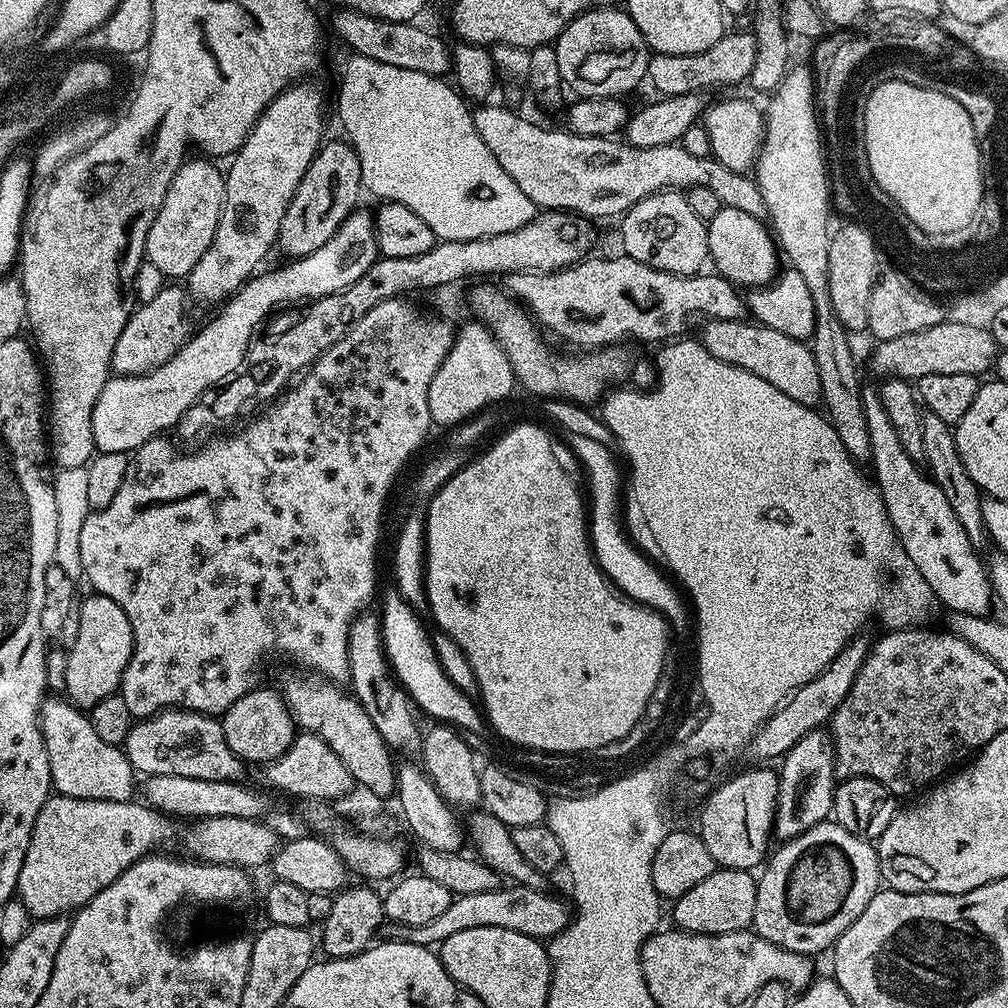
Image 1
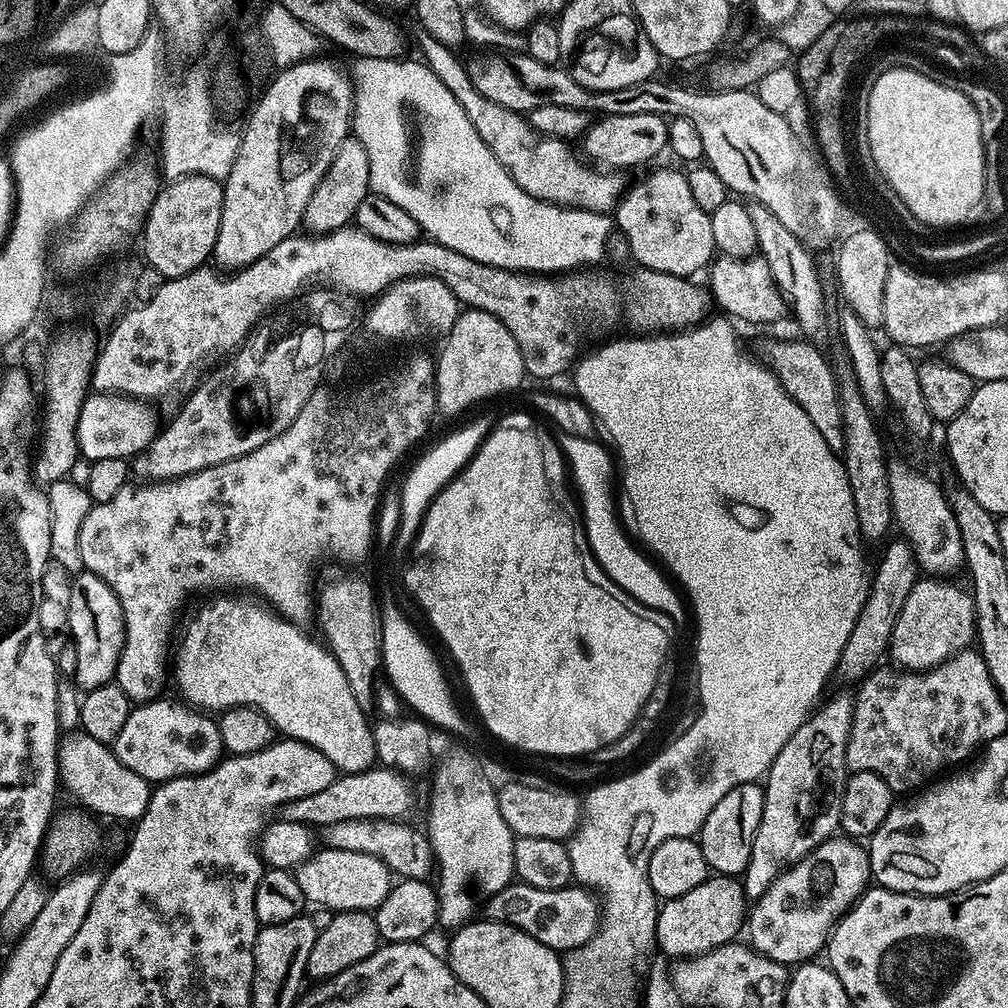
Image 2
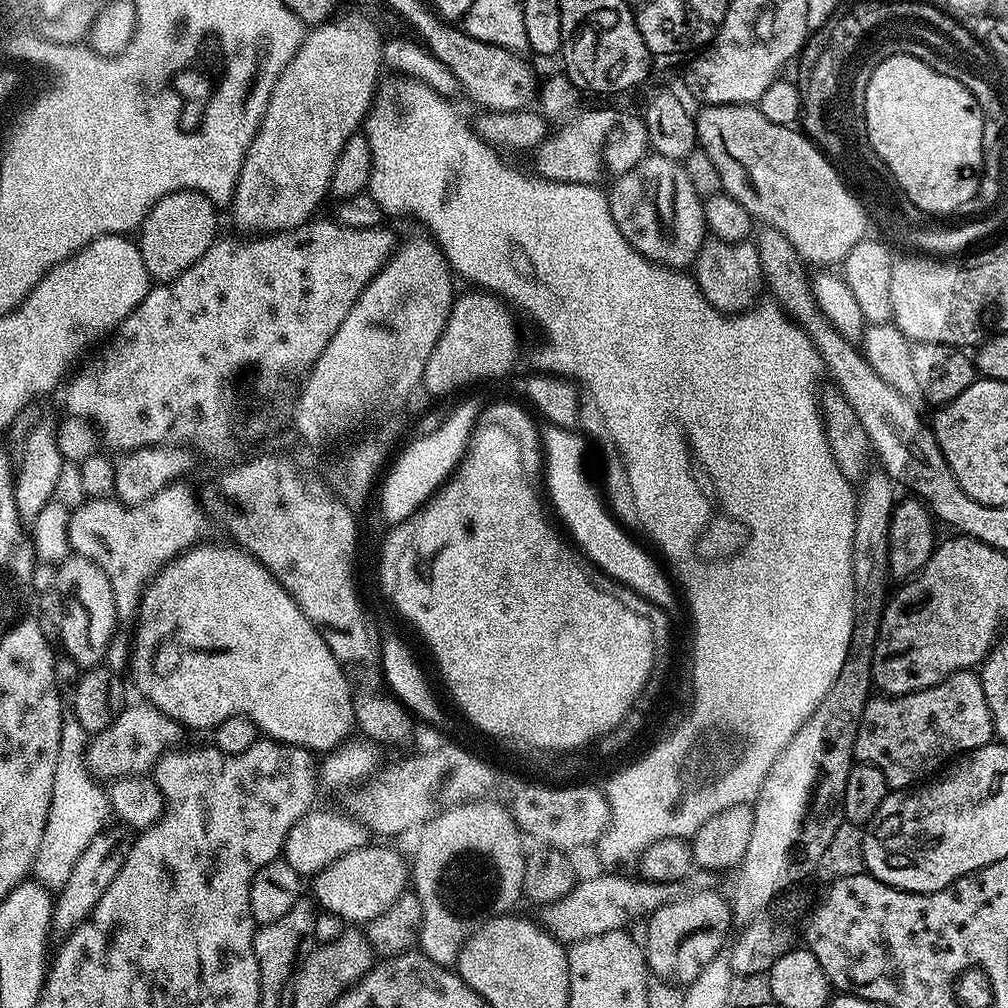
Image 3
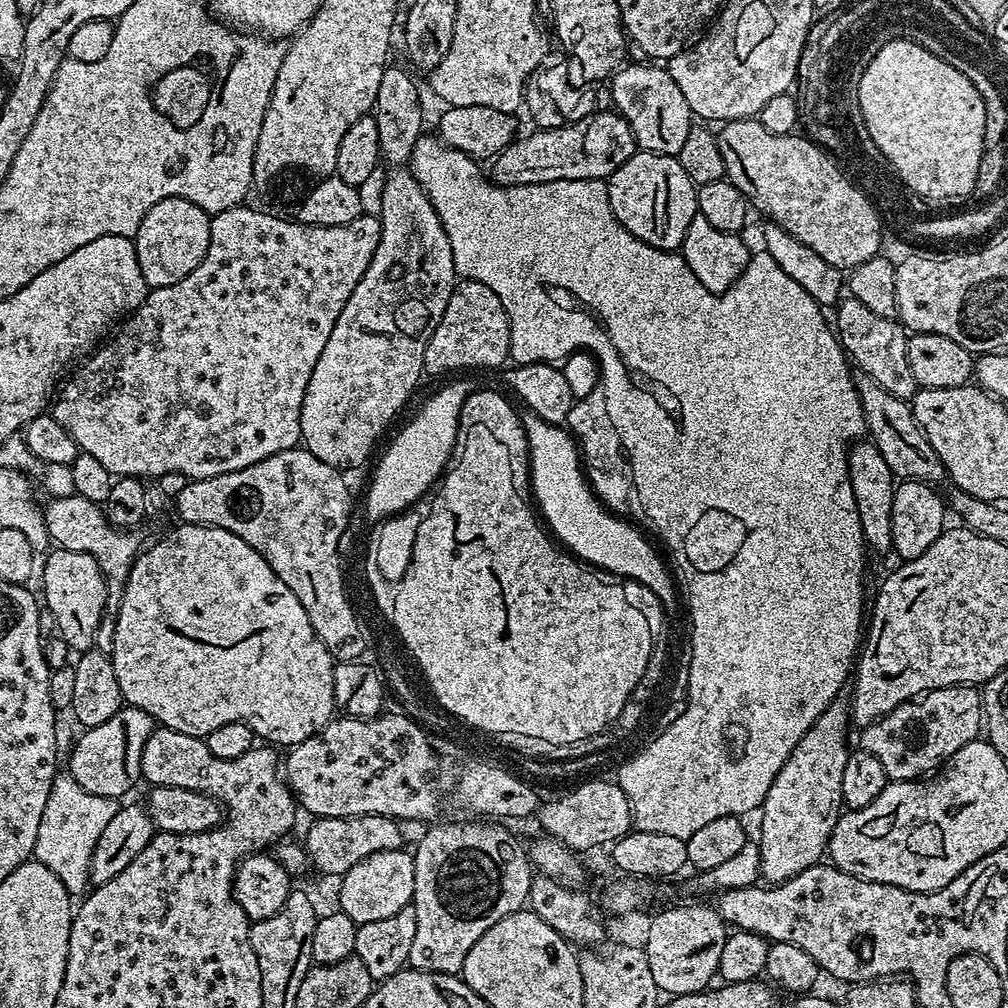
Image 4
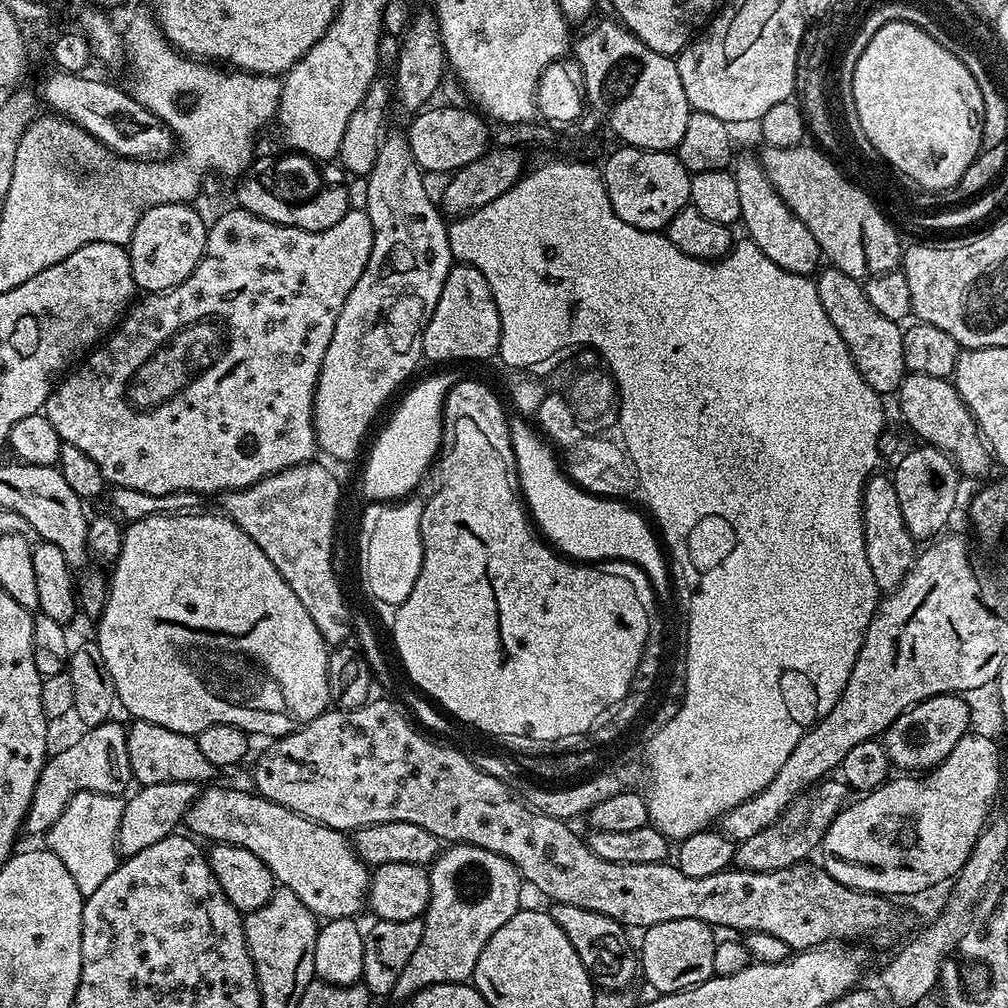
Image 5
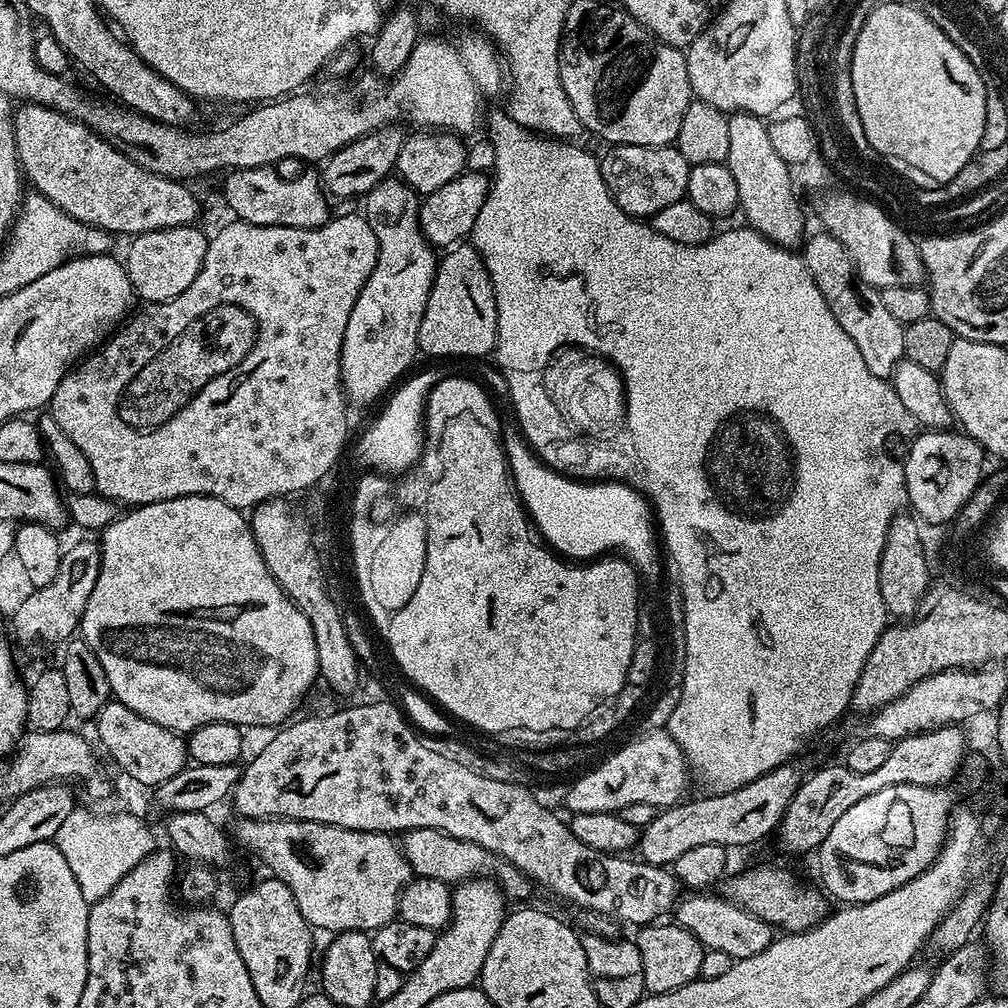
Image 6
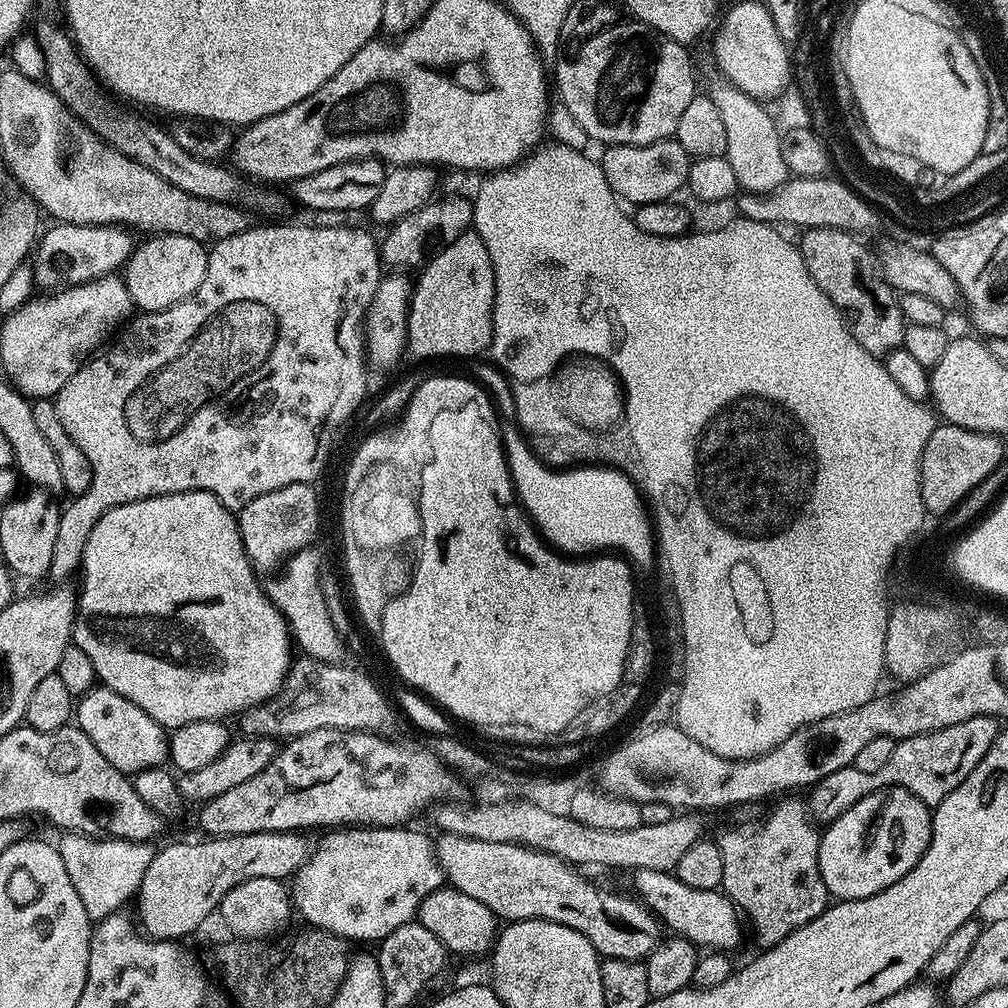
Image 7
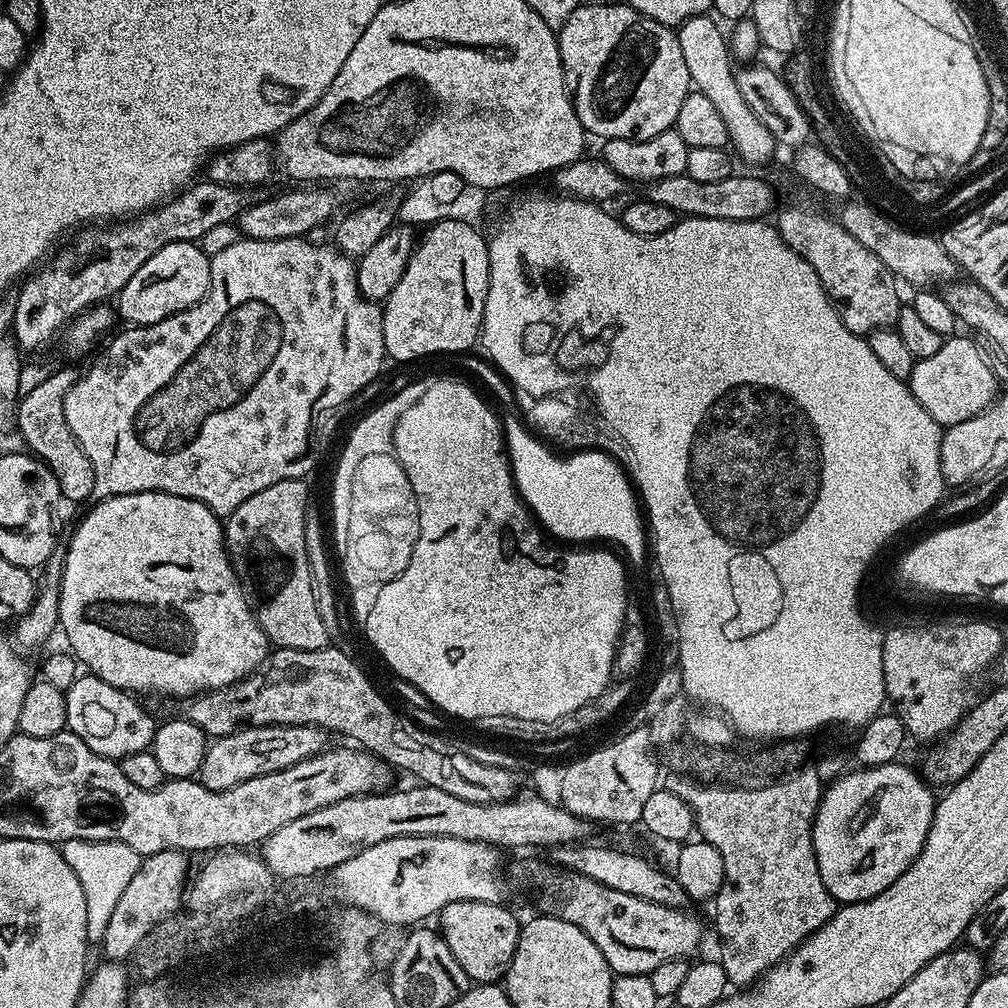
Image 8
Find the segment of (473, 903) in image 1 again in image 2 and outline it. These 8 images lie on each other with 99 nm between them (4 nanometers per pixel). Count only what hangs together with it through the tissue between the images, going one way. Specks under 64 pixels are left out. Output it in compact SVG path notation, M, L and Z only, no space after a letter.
M513 882L488 899L486 911L487 919L514 926L530 934L530 938L538 938L542 946L550 946L561 954L571 953L585 944L600 927L597 897L583 886L542 890L538 886Z

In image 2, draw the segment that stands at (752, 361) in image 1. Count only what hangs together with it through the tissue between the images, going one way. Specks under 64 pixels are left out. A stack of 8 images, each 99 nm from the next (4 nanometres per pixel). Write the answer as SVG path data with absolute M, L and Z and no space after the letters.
M807 339L800 340L768 340L764 344L766 363L778 378L780 385L802 406L810 422L818 426L822 438L826 438L826 446L838 454L844 451L844 423L842 422L842 406L840 405L840 387L837 377L833 376L828 360L815 348L815 343Z

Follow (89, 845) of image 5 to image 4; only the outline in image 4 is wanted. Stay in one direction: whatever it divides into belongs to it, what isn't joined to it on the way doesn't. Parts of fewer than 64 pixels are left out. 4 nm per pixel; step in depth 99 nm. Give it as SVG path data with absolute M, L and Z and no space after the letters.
M57 771L50 798L46 798L46 810L42 810L42 822L38 825L38 838L34 842L33 857L51 870L66 886L69 896L80 898L89 891L90 862L102 830L106 830L110 818L122 806L119 799L90 794L78 786L67 771Z

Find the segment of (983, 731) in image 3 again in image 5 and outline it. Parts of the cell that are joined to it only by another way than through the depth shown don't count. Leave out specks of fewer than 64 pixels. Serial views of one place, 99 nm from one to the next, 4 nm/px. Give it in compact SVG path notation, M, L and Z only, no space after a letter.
M949 694L931 696L921 704L907 708L899 718L884 731L882 743L888 763L893 769L904 774L920 774L941 764L950 750L958 746L958 738L969 733L970 710L963 695Z

